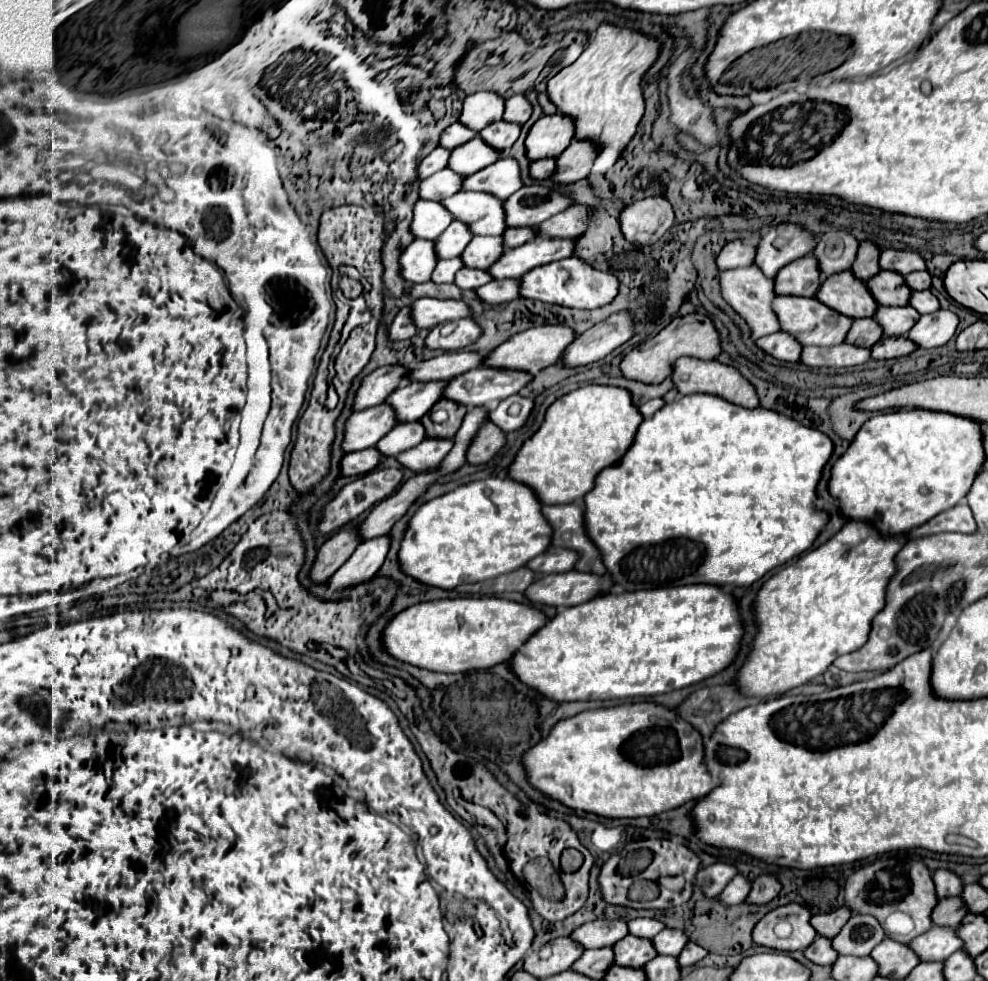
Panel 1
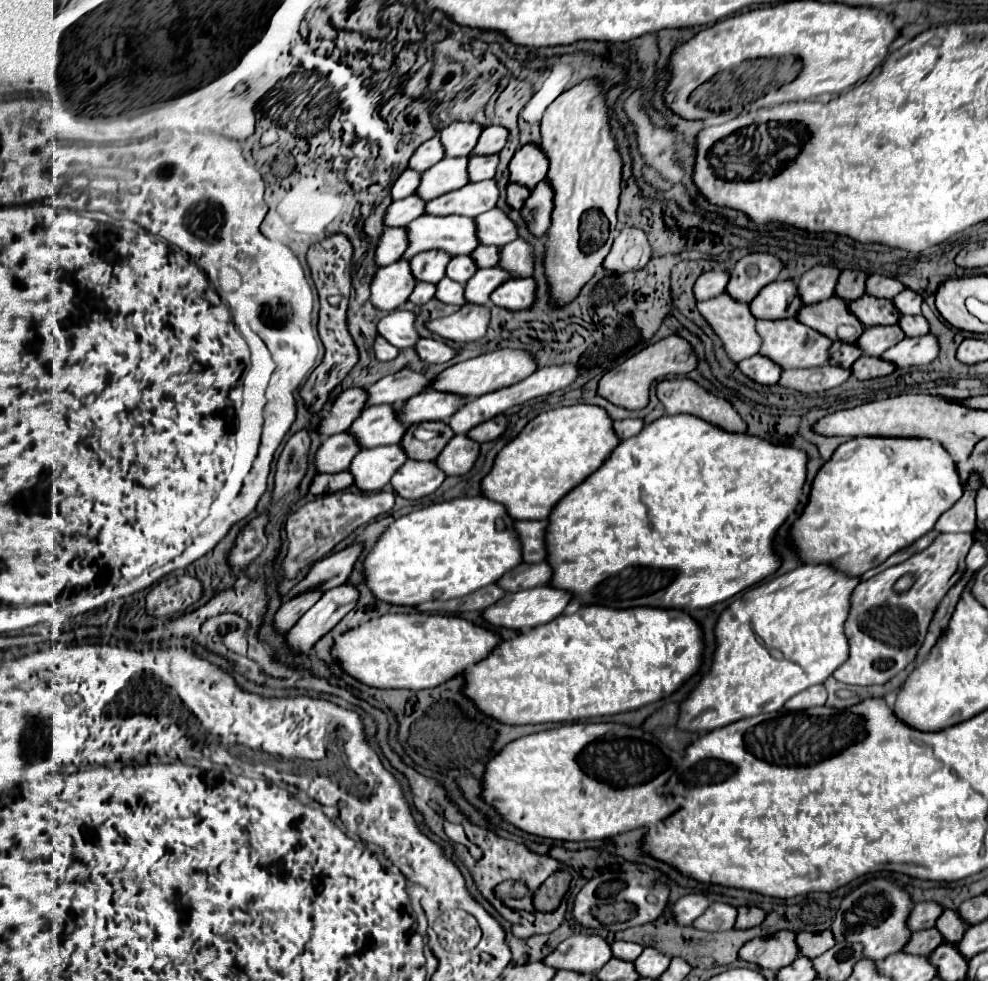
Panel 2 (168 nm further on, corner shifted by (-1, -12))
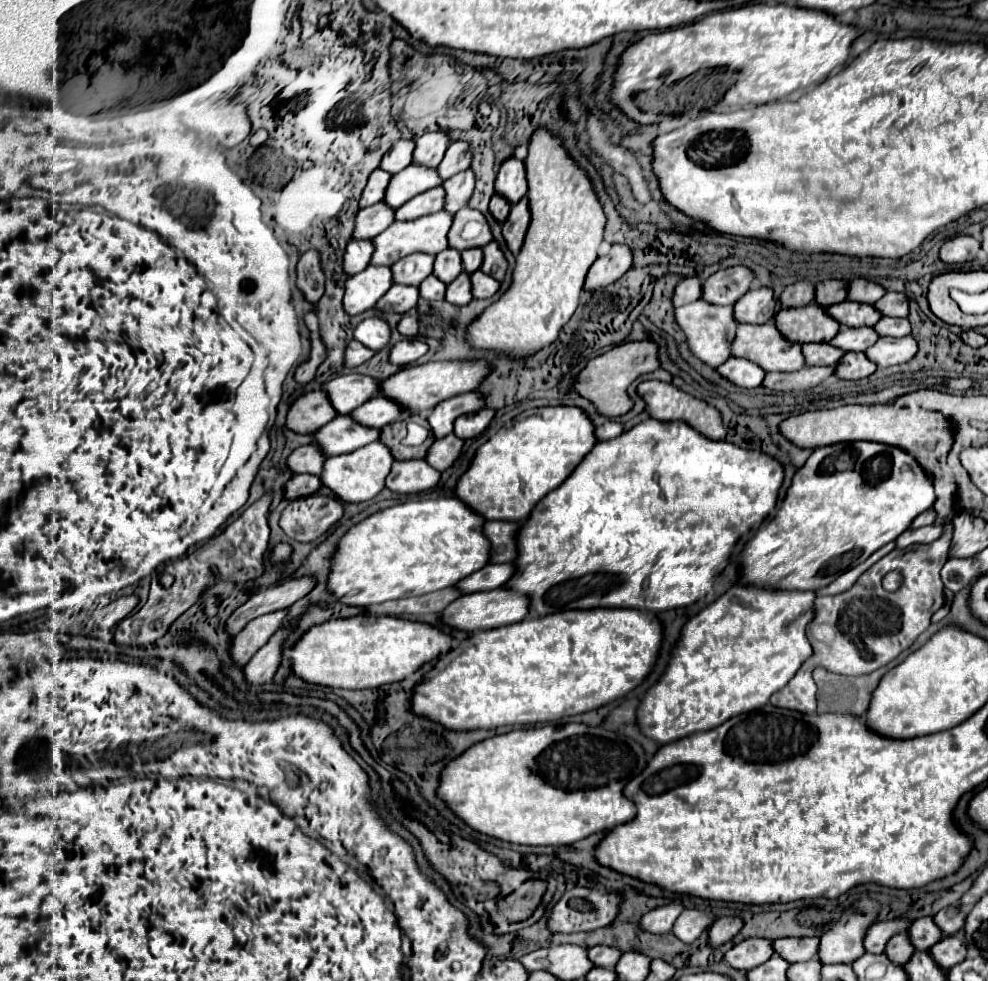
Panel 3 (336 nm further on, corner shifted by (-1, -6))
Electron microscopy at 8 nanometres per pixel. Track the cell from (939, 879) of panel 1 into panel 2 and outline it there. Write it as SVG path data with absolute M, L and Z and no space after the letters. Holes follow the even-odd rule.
M919 902L919 904L915 904L913 912L909 916L911 932L935 926L935 922L941 914L943 914L943 906L939 902Z

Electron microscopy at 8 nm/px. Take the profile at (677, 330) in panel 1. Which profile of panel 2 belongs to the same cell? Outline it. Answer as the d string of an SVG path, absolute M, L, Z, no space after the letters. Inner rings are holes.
M673 334L673 336L667 336L663 340L659 340L657 344L651 344L647 348L643 348L641 352L637 352L635 356L627 358L621 366L615 366L613 370L609 370L601 382L599 382L599 394L603 398L607 398L609 402L617 404L617 406L623 406L627 410L641 410L649 404L649 386L667 376L667 374L673 374L673 376L683 376L683 374L689 374L691 370L695 370L699 364L699 358L697 354L693 352L691 344Z

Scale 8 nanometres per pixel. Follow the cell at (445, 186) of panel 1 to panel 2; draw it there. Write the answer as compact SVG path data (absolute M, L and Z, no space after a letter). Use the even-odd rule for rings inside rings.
M409 196L403 200L397 200L389 206L385 214L385 224L387 226L407 226L411 220L419 218L423 214L423 208L427 206L425 200L419 200L419 196Z

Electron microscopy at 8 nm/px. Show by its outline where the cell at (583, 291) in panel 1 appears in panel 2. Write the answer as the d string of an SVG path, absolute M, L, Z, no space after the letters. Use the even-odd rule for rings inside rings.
M533 278L507 280L491 294L491 302L507 310L531 308L535 300L537 300L537 282Z

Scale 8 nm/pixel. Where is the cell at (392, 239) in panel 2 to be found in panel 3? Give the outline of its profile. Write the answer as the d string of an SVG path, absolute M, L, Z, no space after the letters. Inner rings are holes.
M359 240L359 242L349 242L343 254L343 270L347 270L347 276L353 276L369 266L373 254L373 244L371 240Z

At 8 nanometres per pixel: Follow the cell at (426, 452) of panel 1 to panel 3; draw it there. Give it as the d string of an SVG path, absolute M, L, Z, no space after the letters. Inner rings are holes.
M425 460L393 462L387 476L387 488L397 494L417 494L433 488L439 482L439 472L433 470Z

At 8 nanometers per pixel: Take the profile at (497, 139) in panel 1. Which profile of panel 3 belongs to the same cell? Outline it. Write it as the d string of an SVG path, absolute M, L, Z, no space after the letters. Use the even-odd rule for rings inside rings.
M471 170L459 172L447 182L443 182L443 190L447 194L447 206L443 206L443 210L449 214L455 214L463 206L467 206L467 200L473 194L473 184L475 184L475 176Z

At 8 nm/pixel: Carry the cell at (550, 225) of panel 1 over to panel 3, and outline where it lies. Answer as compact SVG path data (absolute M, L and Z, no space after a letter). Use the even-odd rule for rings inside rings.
M489 242L483 248L483 266L481 266L481 272L485 272L487 276L491 276L495 280L503 280L505 270L507 270L507 262L505 262L505 256L503 256L499 244L497 242Z

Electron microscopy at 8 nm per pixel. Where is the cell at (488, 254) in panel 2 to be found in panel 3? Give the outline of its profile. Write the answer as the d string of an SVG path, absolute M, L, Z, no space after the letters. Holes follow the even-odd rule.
M469 248L465 252L461 252L461 260L463 260L463 268L467 274L475 272L477 268L481 268L481 262L483 262L483 252L481 248Z

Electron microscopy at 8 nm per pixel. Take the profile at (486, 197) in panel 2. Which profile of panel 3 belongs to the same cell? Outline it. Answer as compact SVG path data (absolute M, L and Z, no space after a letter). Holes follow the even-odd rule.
M441 186L425 190L415 198L411 198L409 202L405 202L405 206L399 206L395 210L395 220L407 222L407 220L415 220L433 212L439 212L443 208L443 200L445 200L445 192Z

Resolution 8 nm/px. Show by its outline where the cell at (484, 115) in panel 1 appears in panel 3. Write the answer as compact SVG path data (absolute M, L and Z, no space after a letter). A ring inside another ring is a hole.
M429 132L429 134L415 138L413 164L435 168L441 162L449 144L451 144L451 140L449 140L447 132Z

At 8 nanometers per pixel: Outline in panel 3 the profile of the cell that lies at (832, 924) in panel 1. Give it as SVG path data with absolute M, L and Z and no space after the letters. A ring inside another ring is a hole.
M779 938L773 940L771 946L775 954L785 958L789 964L795 964L795 962L807 962L815 958L819 938Z

